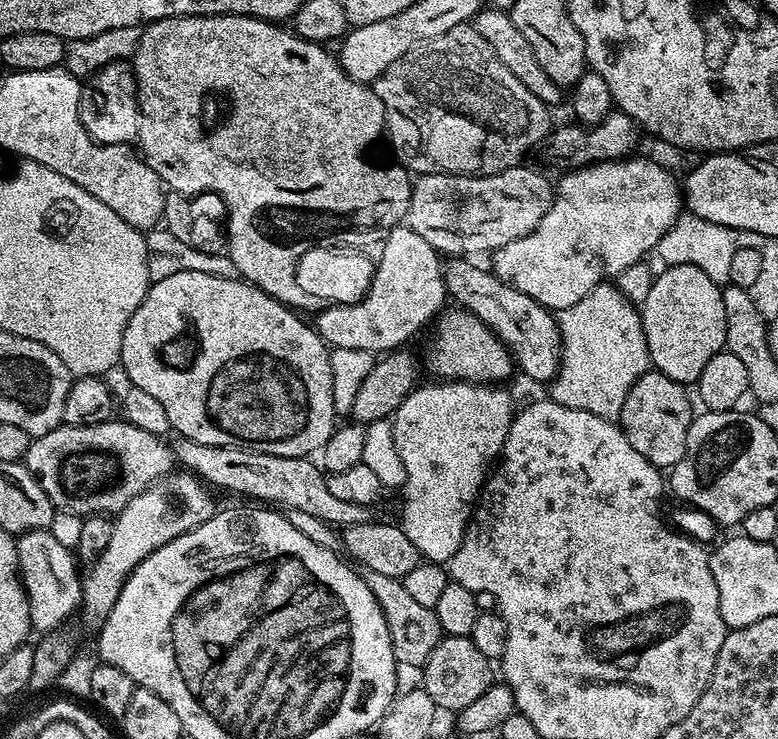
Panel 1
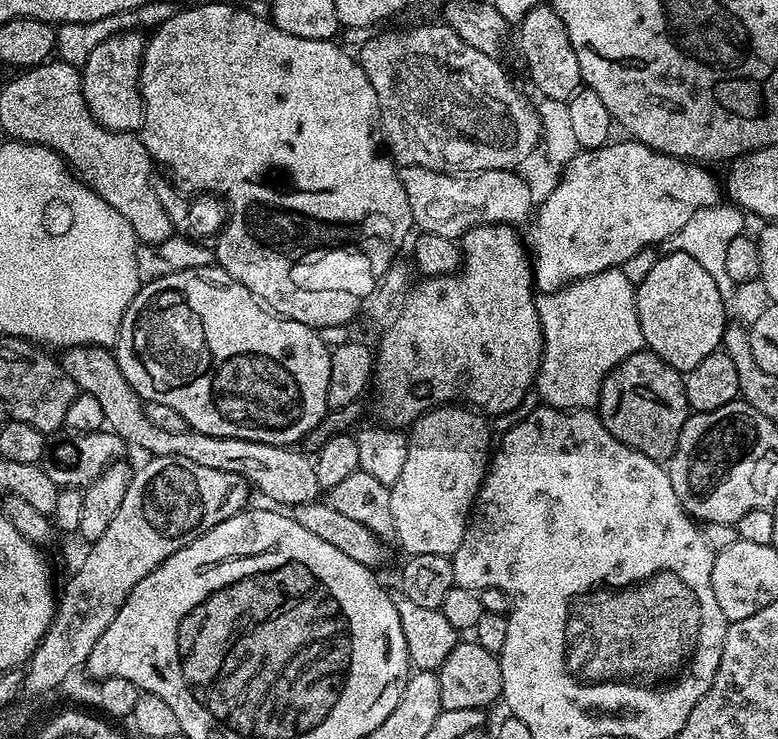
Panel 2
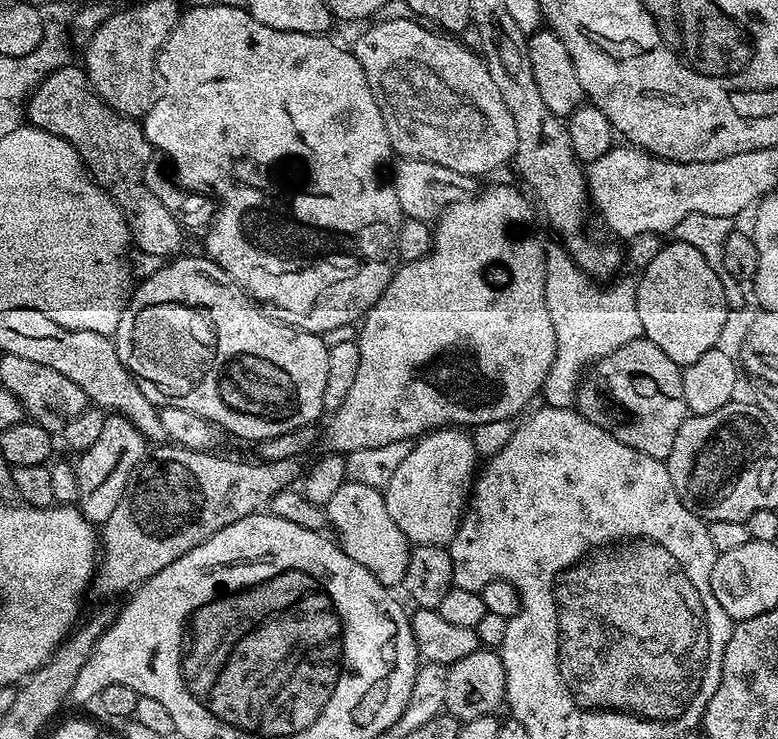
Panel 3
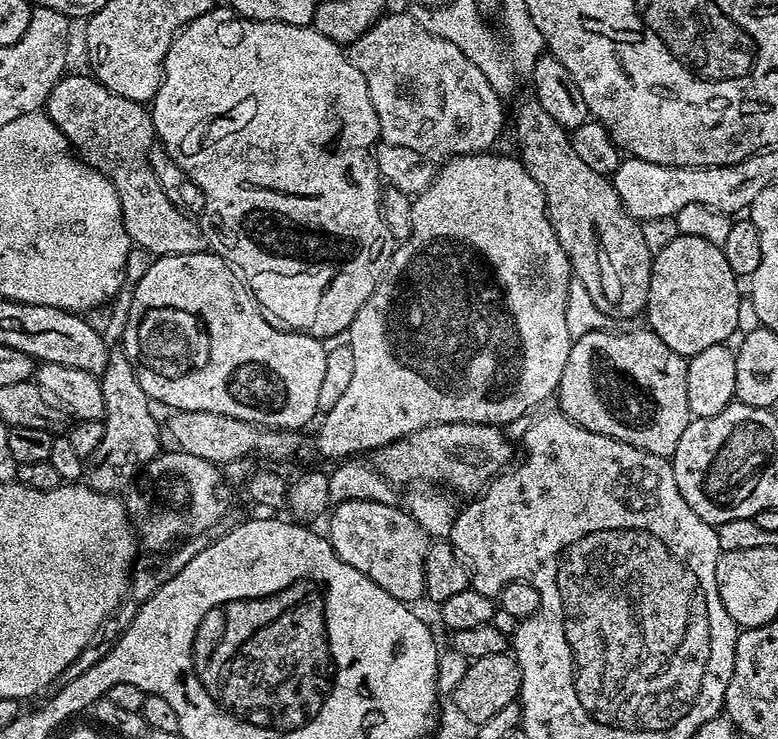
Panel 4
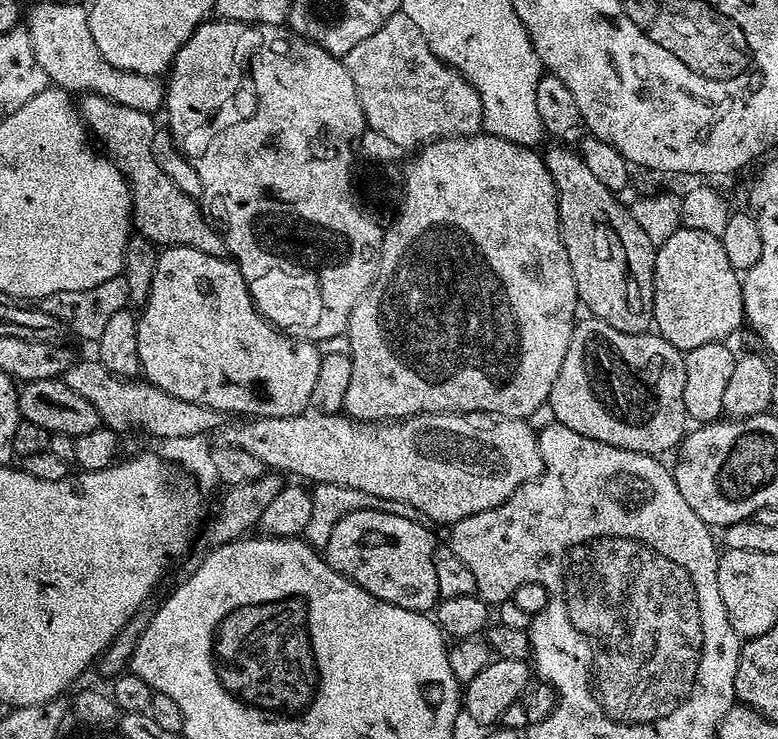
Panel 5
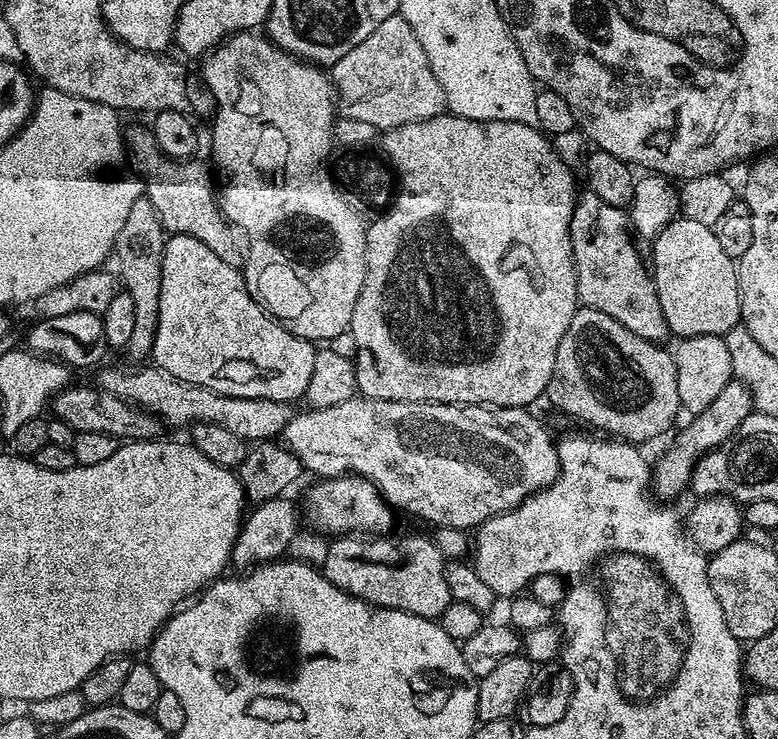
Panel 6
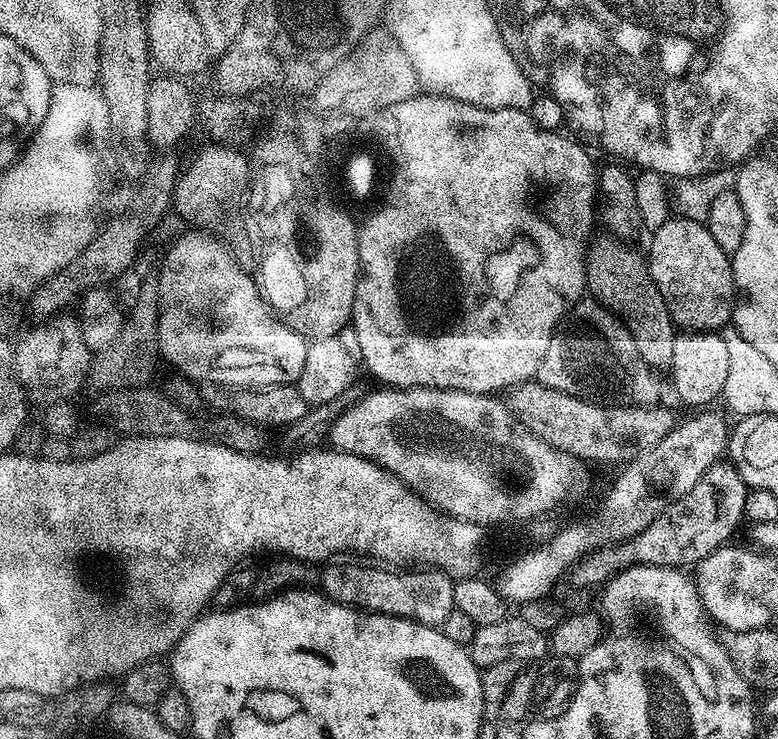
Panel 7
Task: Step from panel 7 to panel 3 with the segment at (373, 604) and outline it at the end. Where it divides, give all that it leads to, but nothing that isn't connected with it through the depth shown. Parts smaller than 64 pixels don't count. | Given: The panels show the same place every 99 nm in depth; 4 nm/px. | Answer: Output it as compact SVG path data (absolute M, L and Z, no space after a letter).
M347 479L330 498L326 513L327 523L332 528L336 527L335 539L347 556L354 558L358 566L366 566L366 570L370 570L370 574L374 574L374 578L387 588L395 589L403 585L412 548L406 534L402 534L394 518L390 518L381 489Z

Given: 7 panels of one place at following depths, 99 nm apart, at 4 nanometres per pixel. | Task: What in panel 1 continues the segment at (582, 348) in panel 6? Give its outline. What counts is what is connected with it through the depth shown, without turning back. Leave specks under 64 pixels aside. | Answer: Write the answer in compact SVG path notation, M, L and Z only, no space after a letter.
M649 370L630 386L629 393L626 394L618 417L620 429L626 434L630 446L634 446L634 450L638 450L638 454L642 454L642 458L646 458L646 462L650 462L655 468L671 470L678 462L682 462L682 454L686 454L686 434L694 415L692 404L688 401L688 392L685 385L666 378L666 374Z

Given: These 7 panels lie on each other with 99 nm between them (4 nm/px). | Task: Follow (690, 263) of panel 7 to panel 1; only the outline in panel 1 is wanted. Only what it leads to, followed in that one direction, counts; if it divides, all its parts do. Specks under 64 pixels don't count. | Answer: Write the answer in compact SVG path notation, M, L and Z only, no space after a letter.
M698 266L665 267L664 273L657 275L650 292L639 305L641 324L644 327L646 346L649 347L651 367L655 371L666 374L674 382L685 386L695 385L696 379L702 374L706 362L714 358L714 354L726 348L726 306L721 285L716 284Z

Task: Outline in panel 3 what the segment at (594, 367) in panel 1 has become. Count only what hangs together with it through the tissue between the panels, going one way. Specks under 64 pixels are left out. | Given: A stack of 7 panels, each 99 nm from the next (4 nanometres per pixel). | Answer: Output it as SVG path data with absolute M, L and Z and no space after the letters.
M553 241L544 244L544 258L547 262L546 306L554 327L555 360L541 395L549 408L569 408L576 401L576 391L587 368L606 354L641 339L643 330L633 279L617 279L602 285L581 271L563 243Z

